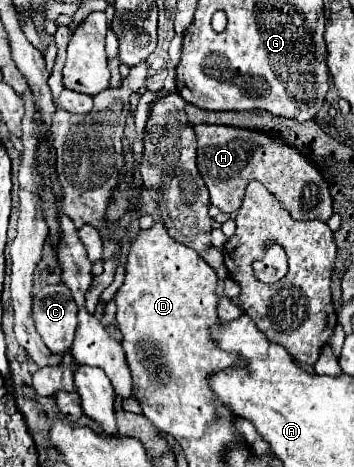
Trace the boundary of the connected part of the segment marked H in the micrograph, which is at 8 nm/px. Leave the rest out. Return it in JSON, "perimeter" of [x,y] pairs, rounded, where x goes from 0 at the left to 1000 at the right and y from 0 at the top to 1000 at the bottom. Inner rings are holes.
{"perimeter":[[[554,268],[548,285],[559,298],[559,366],[593,409],[599,439],[627,448],[633,456],[655,460],[678,448],[695,396],[723,383],[791,435],[802,435],[831,469],[927,473],[938,465],[938,422],[927,392],[915,388],[910,370],[819,310],[785,306],[774,302],[774,293],[751,293],[723,281],[655,276],[638,268]]]}

